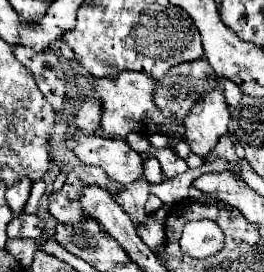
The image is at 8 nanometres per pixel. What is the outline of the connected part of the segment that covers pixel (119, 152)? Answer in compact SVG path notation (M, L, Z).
M76 130L74 138L66 144L84 164L104 168L104 172L120 184L130 184L136 182L136 178L142 178L142 158L124 140L102 138L98 134L86 136Z

